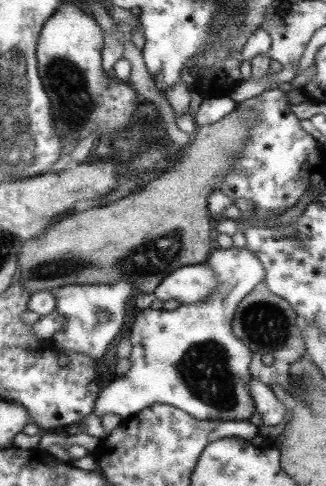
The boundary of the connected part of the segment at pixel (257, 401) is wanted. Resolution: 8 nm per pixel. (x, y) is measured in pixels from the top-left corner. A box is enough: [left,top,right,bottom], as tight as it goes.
[248,379,289,426]

